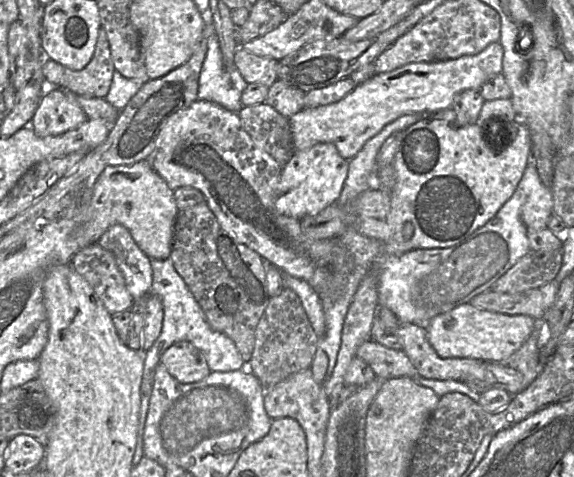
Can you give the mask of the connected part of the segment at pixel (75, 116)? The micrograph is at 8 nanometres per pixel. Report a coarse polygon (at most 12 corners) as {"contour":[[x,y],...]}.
{"contour":[[58,87],[45,90],[28,125],[37,136],[63,134],[87,119]]}

